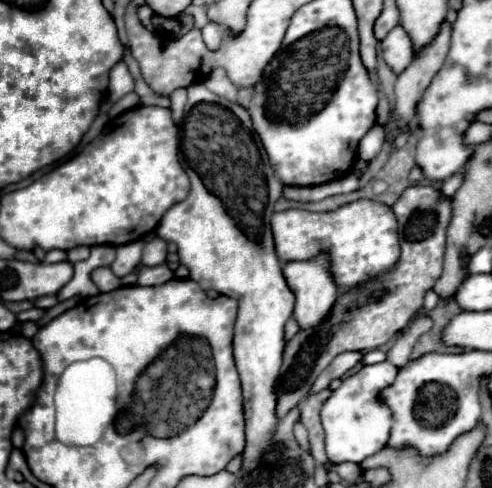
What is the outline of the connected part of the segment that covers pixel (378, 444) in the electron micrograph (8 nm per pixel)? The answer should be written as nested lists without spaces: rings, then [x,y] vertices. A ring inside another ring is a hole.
[[[390,361],[364,365],[358,373],[346,377],[342,385],[332,393],[332,397],[324,403],[320,415],[326,431],[326,453],[330,461],[362,463],[366,457],[386,447],[388,431],[392,425],[392,413],[378,399],[378,393],[384,387],[392,385],[396,375],[398,375],[398,367],[394,367]]]

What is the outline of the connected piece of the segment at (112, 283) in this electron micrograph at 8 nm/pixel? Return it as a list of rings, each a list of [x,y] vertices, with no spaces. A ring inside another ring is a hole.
[[[100,267],[100,291],[108,293],[114,291],[116,287],[120,287],[120,279],[110,271],[110,267]]]

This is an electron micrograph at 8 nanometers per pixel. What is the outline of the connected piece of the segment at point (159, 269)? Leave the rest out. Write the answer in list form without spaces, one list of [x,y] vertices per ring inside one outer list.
[[[138,265],[136,267],[136,285],[162,285],[174,277],[174,273],[168,269],[168,265],[156,265],[156,267],[146,267]]]

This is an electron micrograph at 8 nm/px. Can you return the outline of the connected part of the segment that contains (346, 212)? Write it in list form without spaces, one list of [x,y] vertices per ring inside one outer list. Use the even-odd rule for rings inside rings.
[[[358,199],[328,213],[314,213],[304,209],[274,213],[272,233],[276,255],[282,263],[308,261],[318,257],[320,253],[328,253],[330,273],[340,293],[346,293],[358,283],[372,281],[378,275],[392,271],[400,257],[398,221],[388,205],[372,199]]]

